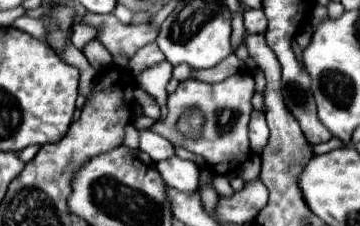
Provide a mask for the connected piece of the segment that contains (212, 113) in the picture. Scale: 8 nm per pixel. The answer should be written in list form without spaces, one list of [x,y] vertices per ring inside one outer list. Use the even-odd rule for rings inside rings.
[[[247,71],[235,73],[229,79],[221,81],[221,83],[203,83],[197,79],[185,79],[179,83],[177,91],[169,95],[167,99],[167,107],[169,107],[169,115],[165,121],[155,123],[151,129],[163,137],[167,137],[173,145],[181,145],[187,151],[201,155],[211,167],[219,167],[219,165],[233,165],[233,163],[243,163],[251,157],[251,149],[249,149],[249,117],[251,117],[251,97],[255,93],[255,81],[253,75]],[[189,109],[199,109],[205,117],[201,135],[197,139],[191,137],[183,137],[177,129],[177,121],[179,117],[189,111]]]

